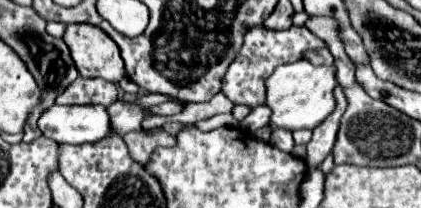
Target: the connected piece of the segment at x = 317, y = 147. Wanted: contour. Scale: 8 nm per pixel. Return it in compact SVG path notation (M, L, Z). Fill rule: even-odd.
M336 86L333 93L336 100L334 111L328 115L328 119L322 121L322 125L312 129L312 139L306 145L306 149L308 149L308 153L306 153L308 169L320 167L324 157L332 151L332 145L334 145L334 139L336 139L336 131L338 131L338 121L340 121L340 117L342 117L348 106L342 87Z

